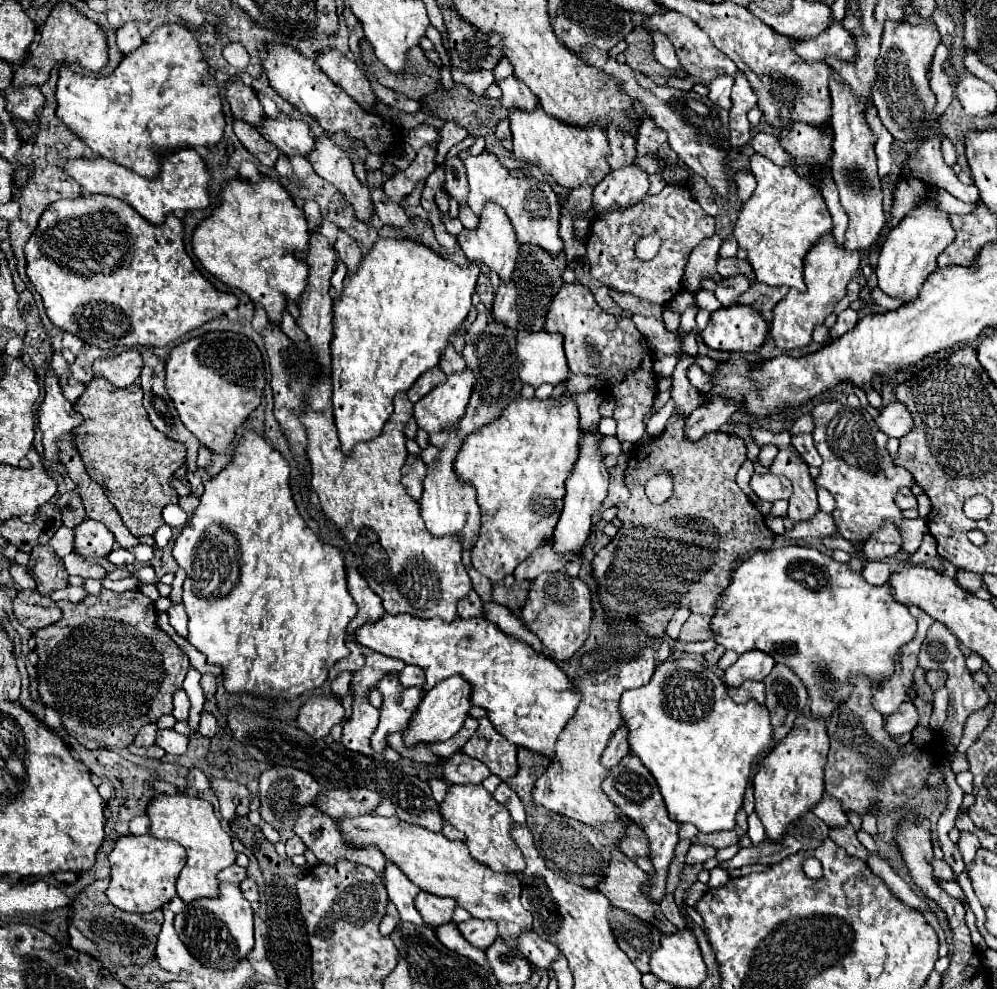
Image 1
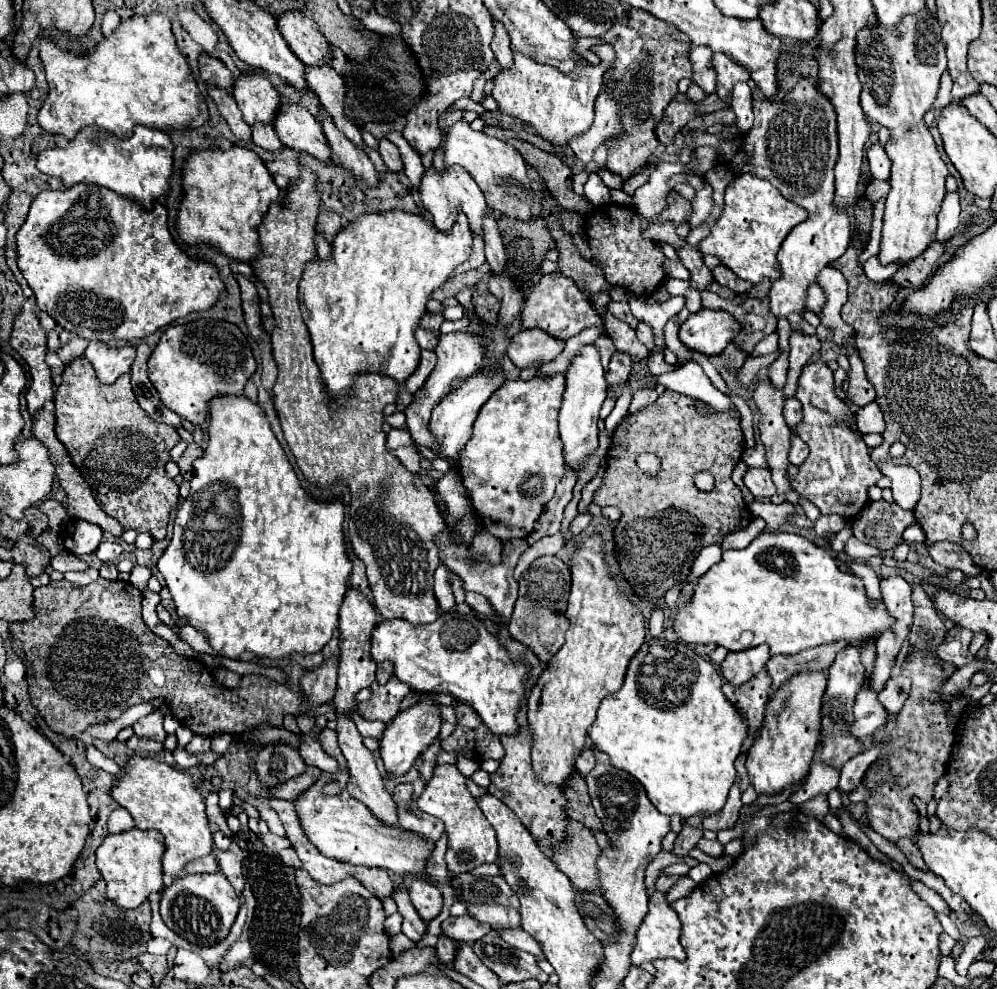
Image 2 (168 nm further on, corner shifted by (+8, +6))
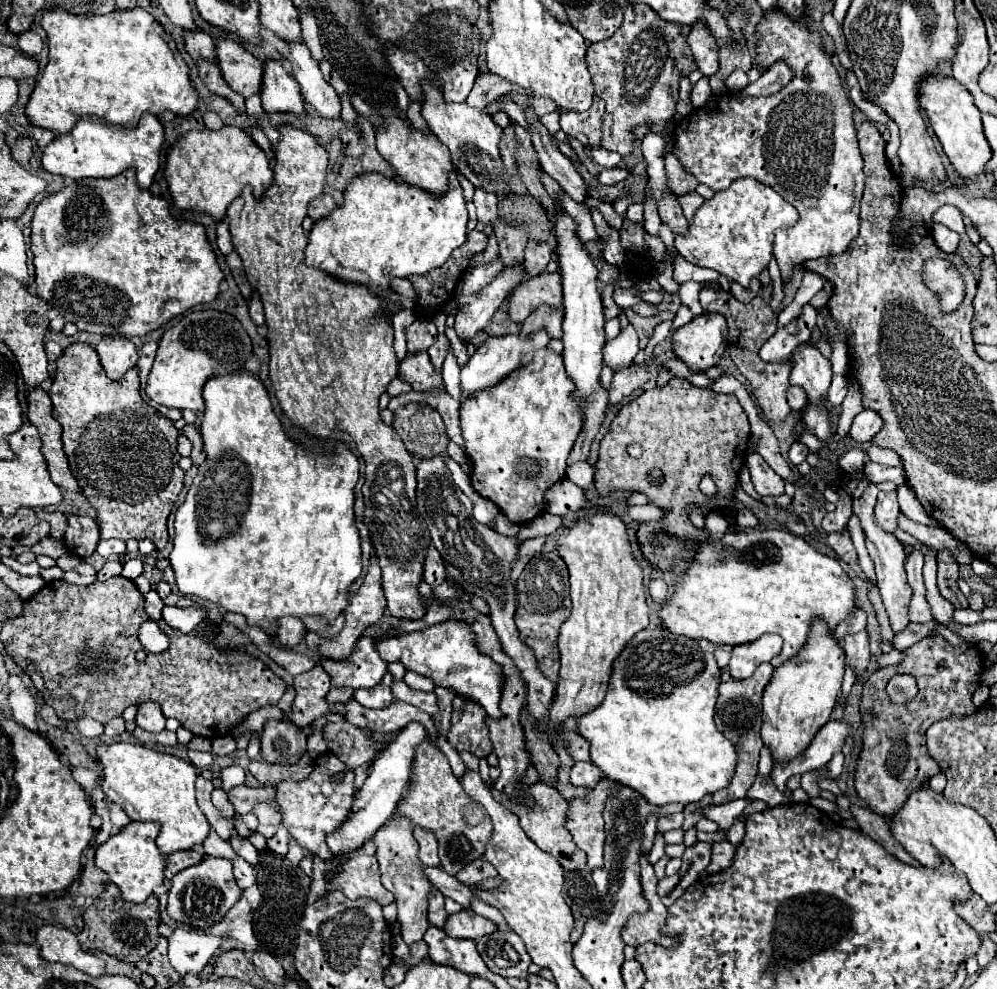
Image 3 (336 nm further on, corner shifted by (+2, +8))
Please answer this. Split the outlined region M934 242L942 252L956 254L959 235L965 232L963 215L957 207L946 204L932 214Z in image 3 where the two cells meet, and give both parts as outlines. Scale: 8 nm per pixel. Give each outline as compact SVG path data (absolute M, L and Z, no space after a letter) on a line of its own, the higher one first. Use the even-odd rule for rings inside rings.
M949 204L935 210L935 213L932 214L932 222L933 224L944 225L944 227L948 227L951 231L959 233L959 235L965 232L962 213L960 213L957 207Z
M933 224L931 228L936 246L946 254L956 254L960 240L959 233L951 231L948 227L940 224Z

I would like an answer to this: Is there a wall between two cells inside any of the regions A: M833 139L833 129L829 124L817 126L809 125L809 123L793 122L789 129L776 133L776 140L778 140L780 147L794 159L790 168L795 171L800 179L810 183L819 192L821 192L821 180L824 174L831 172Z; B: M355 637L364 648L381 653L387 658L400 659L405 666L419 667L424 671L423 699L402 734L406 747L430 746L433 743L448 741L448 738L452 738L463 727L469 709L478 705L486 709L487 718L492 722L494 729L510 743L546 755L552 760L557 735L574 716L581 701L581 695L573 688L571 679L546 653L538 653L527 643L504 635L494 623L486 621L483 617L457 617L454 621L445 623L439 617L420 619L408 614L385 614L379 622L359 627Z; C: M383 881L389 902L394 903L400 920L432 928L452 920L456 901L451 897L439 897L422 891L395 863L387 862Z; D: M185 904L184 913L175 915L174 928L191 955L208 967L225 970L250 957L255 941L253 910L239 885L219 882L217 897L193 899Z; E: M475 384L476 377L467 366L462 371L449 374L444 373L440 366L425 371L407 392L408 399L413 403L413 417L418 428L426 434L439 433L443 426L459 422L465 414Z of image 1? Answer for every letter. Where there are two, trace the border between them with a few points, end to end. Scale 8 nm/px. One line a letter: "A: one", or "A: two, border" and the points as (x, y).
A: one
B: two, border (424, 693), (440, 680), (458, 674), (470, 688), (470, 701), (473, 705)
C: two, border (420, 889), (414, 897), (414, 905), (425, 925)
D: one
E: two, border (447, 374), (442, 382), (413, 404)

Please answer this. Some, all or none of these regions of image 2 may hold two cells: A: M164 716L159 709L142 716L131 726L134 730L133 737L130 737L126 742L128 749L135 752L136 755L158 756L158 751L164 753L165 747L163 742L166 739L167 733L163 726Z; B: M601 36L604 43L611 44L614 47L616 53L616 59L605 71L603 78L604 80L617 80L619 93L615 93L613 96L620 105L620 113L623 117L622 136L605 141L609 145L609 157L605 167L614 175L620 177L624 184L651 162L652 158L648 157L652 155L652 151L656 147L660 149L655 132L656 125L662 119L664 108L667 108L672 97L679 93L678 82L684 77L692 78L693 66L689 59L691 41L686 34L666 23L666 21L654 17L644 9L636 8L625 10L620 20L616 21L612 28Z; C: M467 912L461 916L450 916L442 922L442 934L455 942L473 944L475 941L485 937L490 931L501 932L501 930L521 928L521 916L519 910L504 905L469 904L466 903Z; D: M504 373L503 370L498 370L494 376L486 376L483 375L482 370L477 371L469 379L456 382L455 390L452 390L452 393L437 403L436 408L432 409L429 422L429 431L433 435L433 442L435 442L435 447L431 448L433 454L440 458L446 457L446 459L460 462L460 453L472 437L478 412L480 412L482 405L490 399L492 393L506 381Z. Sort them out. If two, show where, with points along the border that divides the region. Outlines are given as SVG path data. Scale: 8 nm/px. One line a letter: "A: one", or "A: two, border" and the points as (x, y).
A: two, border (135, 734), (149, 738), (162, 742)
B: one
C: two, border (466, 912), (486, 923), (492, 930)
D: one

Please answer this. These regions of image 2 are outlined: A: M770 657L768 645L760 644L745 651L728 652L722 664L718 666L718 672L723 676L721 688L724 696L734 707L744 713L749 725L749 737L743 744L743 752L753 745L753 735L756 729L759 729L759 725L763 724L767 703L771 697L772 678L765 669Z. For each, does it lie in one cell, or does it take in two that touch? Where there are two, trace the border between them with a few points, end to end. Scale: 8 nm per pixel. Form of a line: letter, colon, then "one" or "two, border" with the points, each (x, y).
A: two, border (764, 669), (762, 668), (745, 683), (731, 684), (723, 681)

